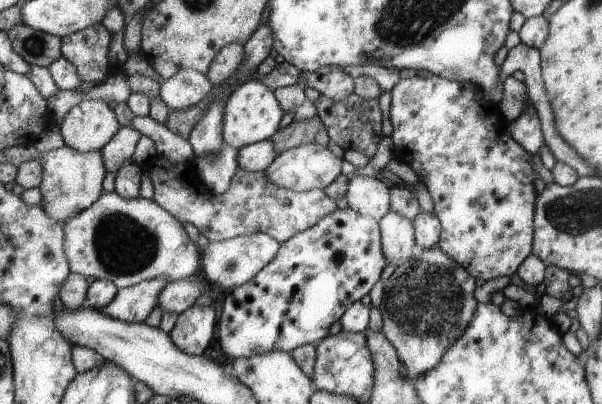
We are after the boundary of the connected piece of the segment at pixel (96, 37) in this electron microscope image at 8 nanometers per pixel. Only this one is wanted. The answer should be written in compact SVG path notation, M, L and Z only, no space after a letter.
M101 23L61 38L62 55L75 65L81 81L99 85L114 72L109 60L112 34Z

